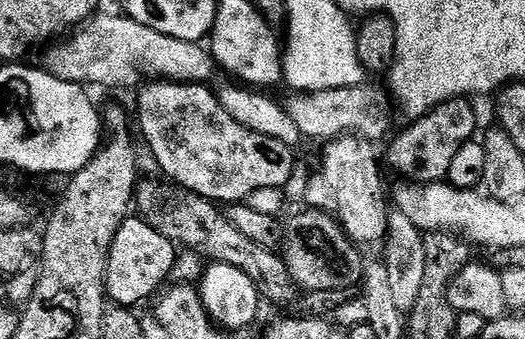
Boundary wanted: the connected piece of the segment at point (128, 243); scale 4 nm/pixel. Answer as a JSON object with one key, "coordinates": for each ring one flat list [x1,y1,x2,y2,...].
{"coordinates":[[128,217,122,228,118,228,118,236,114,236,114,244,108,250,107,297,117,306,139,307,139,302,146,301,152,293,155,295,161,289,159,286,169,281,177,255,176,243,166,240,143,217]]}

